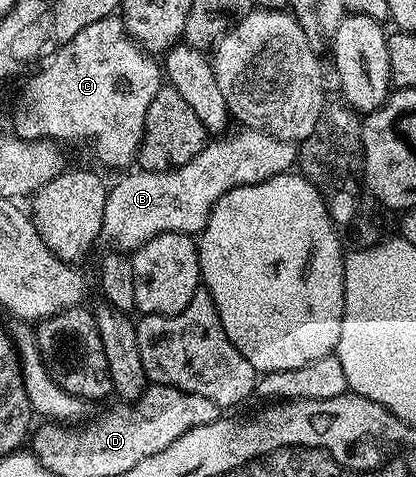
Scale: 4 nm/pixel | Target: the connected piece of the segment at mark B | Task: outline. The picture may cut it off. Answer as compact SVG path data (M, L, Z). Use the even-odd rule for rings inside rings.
M250 128L232 129L222 136L215 136L208 141L193 160L185 164L175 166L171 170L145 170L136 169L136 174L127 174L114 183L110 183L105 204L105 216L103 217L102 241L112 242L112 247L123 252L133 252L141 244L145 244L153 236L165 232L177 232L178 234L198 235L205 228L207 217L211 210L229 192L238 186L248 186L264 182L266 178L272 178L274 174L286 174L299 161L298 145L289 140L275 138L266 134L264 130Z

